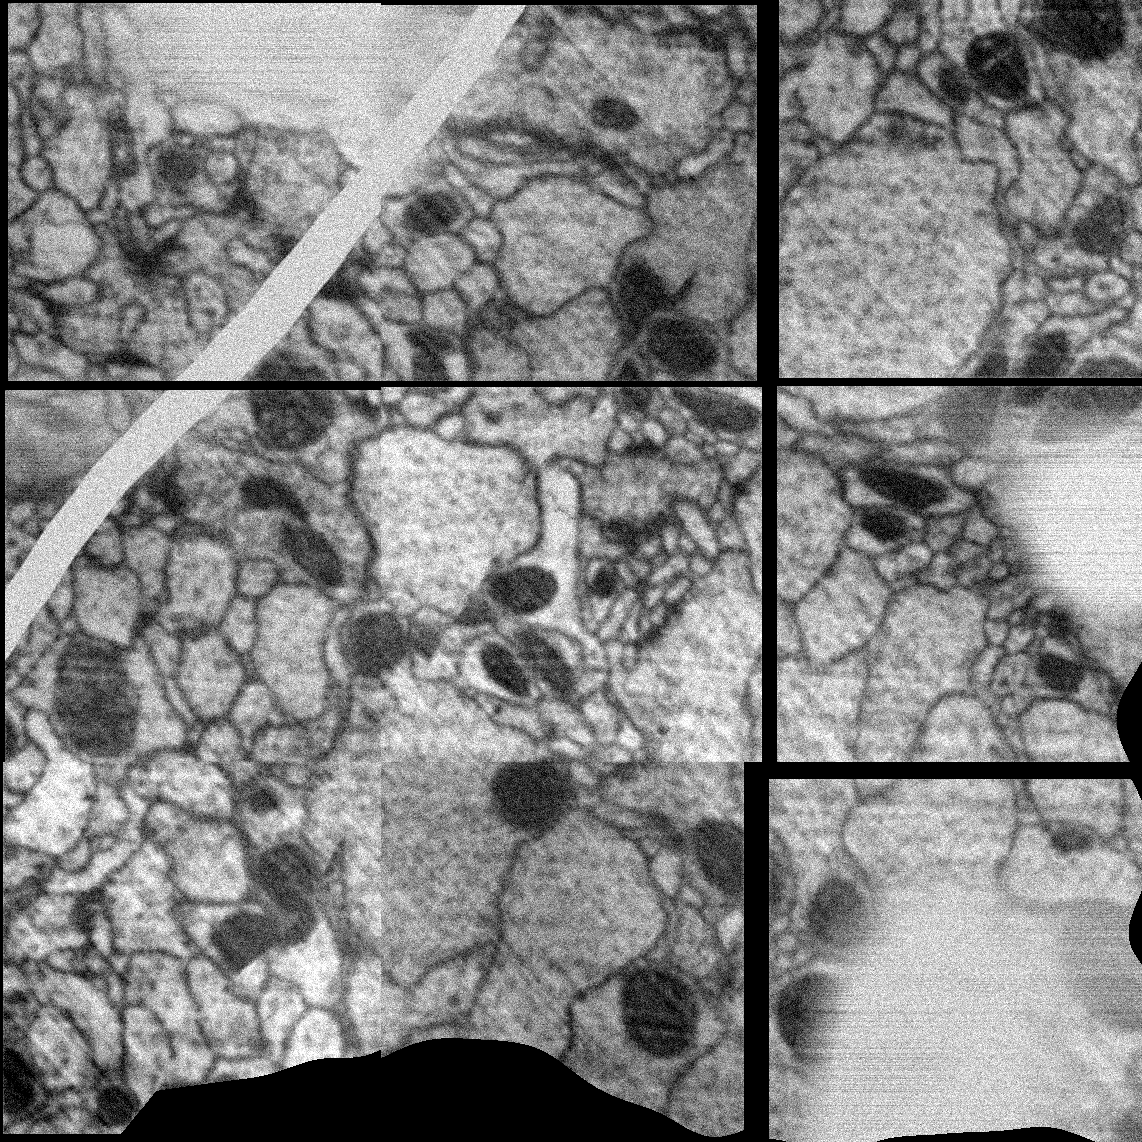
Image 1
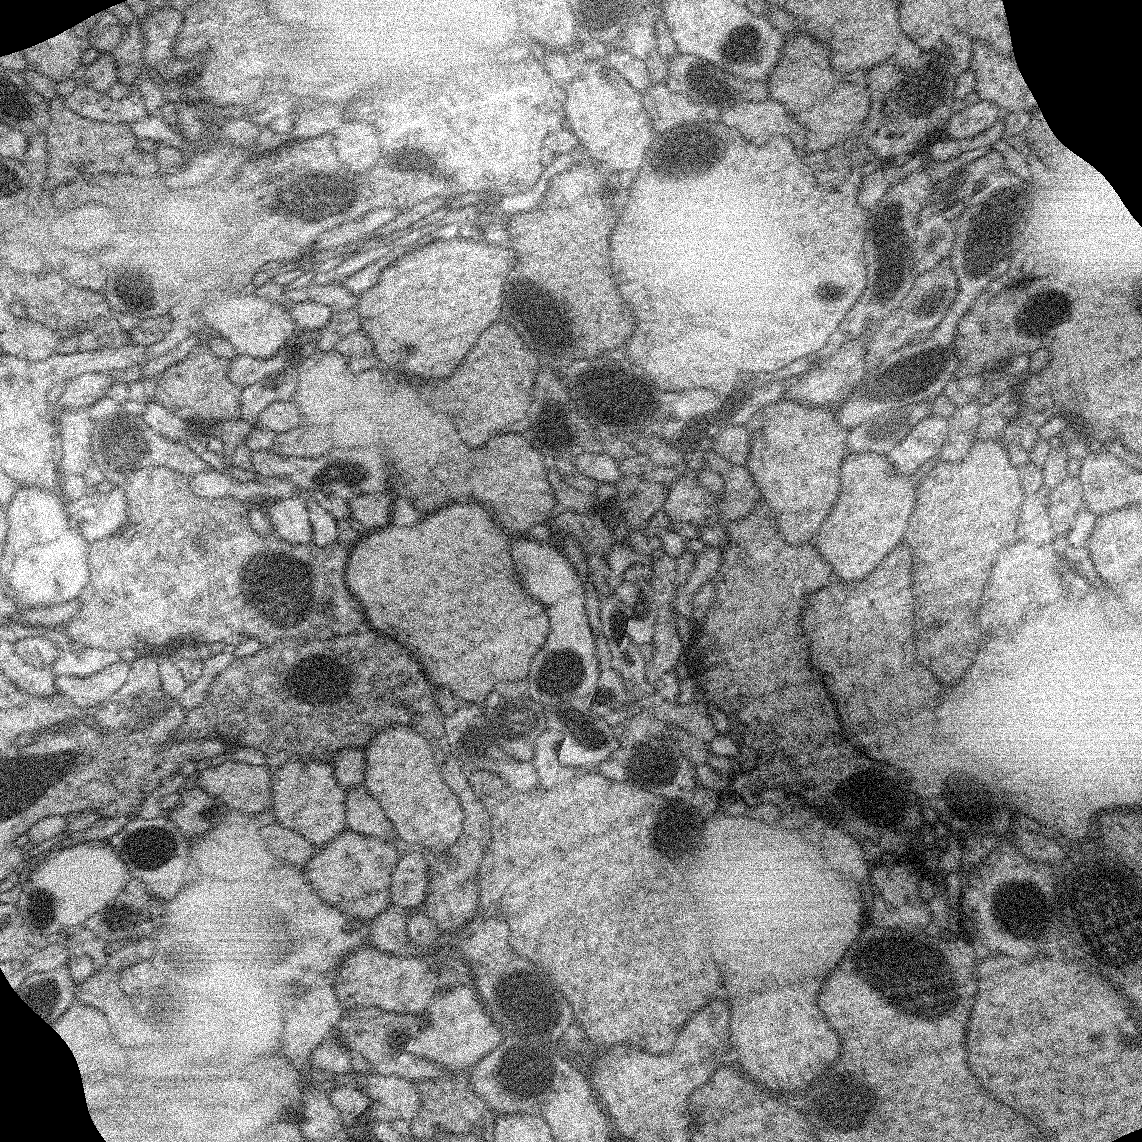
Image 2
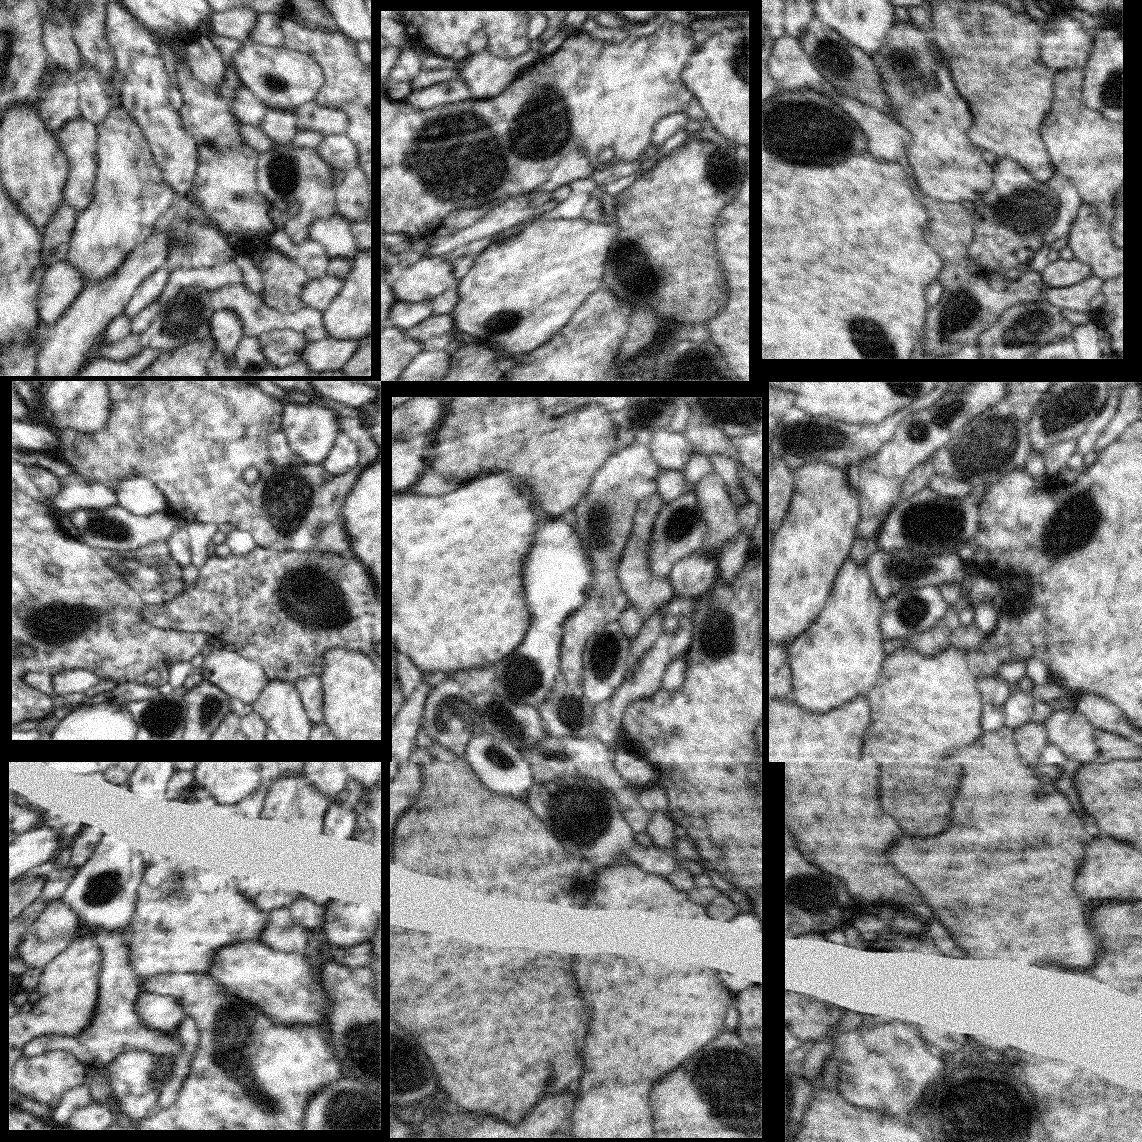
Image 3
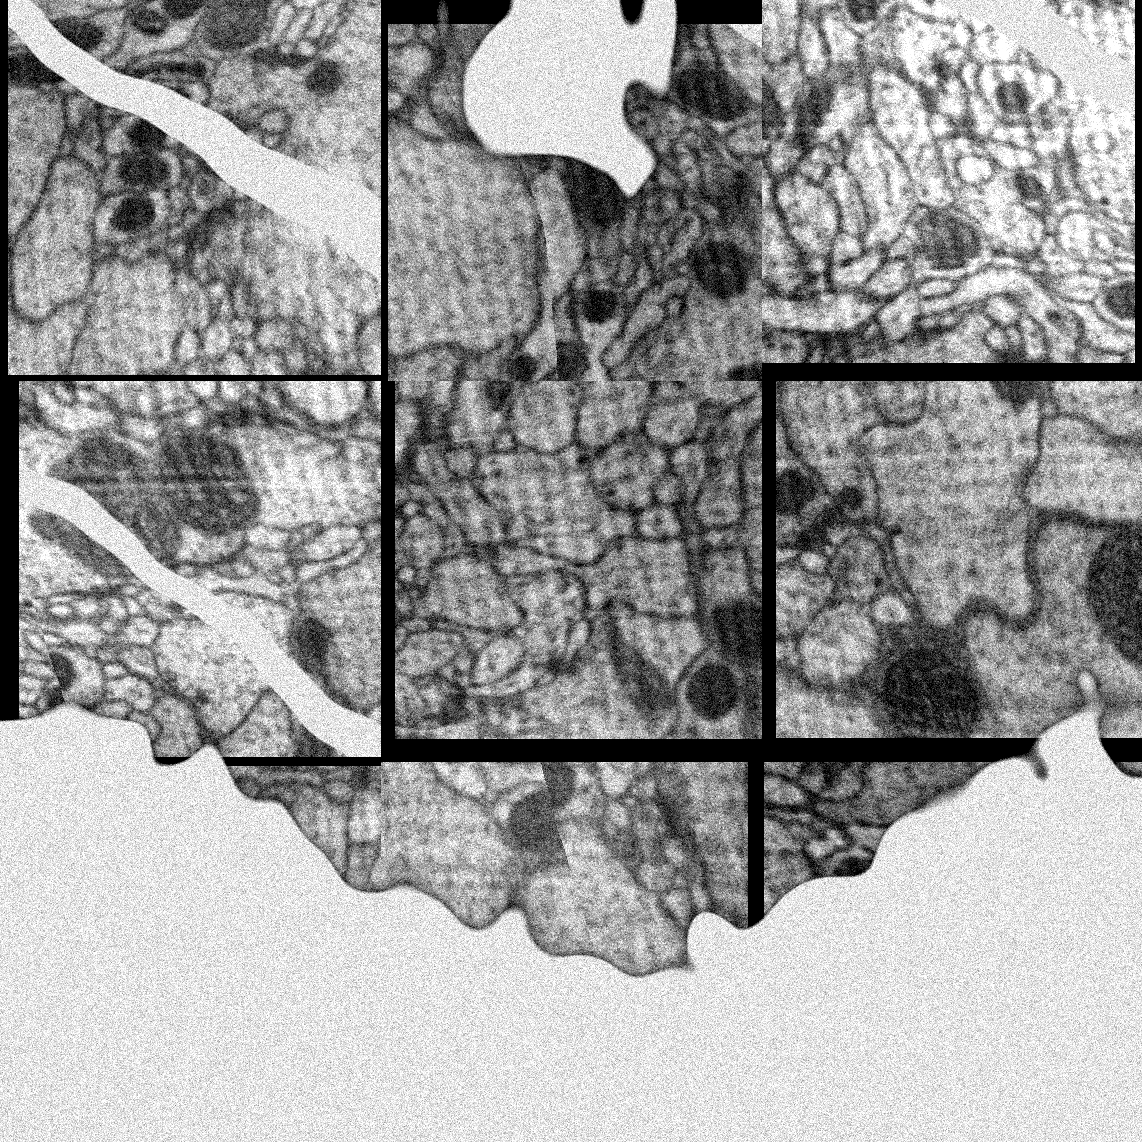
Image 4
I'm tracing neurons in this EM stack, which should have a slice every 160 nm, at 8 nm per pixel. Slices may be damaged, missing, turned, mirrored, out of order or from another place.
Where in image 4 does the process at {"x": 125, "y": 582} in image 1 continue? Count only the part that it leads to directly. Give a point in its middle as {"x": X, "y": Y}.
{"x": 544, "y": 415}

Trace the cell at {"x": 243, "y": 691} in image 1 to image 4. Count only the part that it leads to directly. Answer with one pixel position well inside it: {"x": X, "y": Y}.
{"x": 689, "y": 460}

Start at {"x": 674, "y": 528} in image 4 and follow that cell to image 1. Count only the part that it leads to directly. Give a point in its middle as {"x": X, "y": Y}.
{"x": 220, "y": 752}

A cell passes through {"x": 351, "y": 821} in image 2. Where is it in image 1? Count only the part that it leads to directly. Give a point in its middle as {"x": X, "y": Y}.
{"x": 240, "y": 628}

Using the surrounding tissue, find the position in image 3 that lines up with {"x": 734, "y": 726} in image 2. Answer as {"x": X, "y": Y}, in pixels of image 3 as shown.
{"x": 668, "y": 808}

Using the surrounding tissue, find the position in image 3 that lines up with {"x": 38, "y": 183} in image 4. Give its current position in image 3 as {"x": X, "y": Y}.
{"x": 826, "y": 565}

